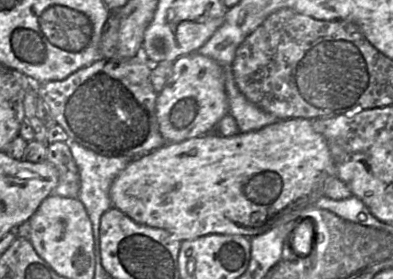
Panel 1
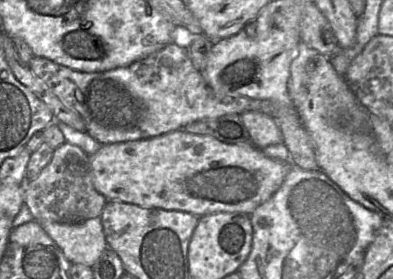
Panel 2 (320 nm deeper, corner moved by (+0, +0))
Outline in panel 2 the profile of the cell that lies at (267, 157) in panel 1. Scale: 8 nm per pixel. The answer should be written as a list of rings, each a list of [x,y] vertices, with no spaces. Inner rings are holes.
[[[185,129],[171,131],[147,139],[101,145],[97,152],[89,155],[89,161],[93,185],[99,193],[107,198],[107,200],[122,201],[145,208],[160,208],[165,210],[183,211],[194,214],[198,217],[203,217],[205,215],[219,212],[251,215],[258,206],[266,202],[280,188],[292,165],[291,162],[284,162],[266,156],[261,149],[254,146],[253,144],[228,144],[212,136],[192,134],[187,132]]]

